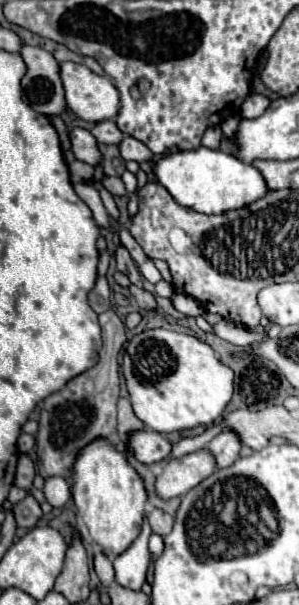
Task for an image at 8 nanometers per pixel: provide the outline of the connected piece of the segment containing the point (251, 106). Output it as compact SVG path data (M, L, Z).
M249 94L241 106L241 114L243 118L257 118L267 110L267 106L269 106L269 100L263 94Z

